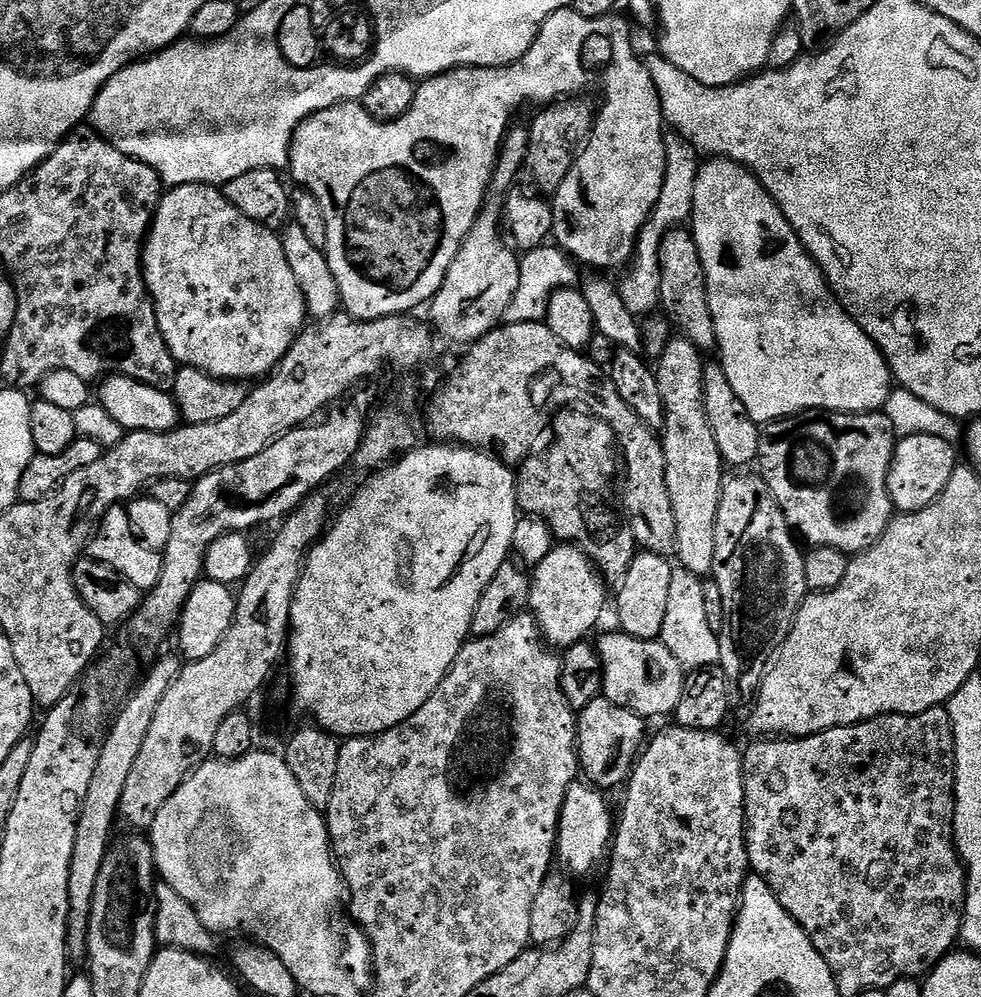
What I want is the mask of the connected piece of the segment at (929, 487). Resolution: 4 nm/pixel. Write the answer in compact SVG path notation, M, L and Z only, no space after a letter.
M930 434L897 439L892 465L888 471L888 497L892 499L893 509L900 514L917 512L936 501L942 490L946 490L958 467L956 451L950 442L942 442L942 438L930 438Z

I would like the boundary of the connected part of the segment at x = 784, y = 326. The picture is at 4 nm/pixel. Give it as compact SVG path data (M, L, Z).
M708 158L703 161L698 170L698 182L694 182L694 206L690 231L698 246L698 254L702 258L702 270L706 274L710 314L714 318L716 331L716 348L720 356L718 363L724 367L726 378L730 378L730 386L734 386L734 394L746 406L750 418L755 424L771 424L774 420L785 420L788 416L799 416L801 412L878 412L883 409L886 398L894 387L894 377L879 346L870 339L850 318L850 314L836 301L832 288L824 271L816 264L816 259L804 249L798 234L790 226L790 222L782 214L782 210L770 198L770 194L762 186L762 182L748 168L743 168L737 160L723 158Z

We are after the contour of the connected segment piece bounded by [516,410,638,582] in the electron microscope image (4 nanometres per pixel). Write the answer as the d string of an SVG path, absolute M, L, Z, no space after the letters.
M584 410L561 411L555 420L556 441L541 456L529 456L516 472L519 511L544 520L557 541L581 548L598 566L605 581L619 582L638 555L638 545L631 527L608 528L616 520L615 514L604 505L604 500L612 496L616 464L618 472L616 436L606 421Z

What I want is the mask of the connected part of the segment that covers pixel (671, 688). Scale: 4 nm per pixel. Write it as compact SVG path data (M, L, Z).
M613 630L601 640L595 641L596 651L600 654L604 671L602 694L614 706L622 706L634 714L651 718L651 716L671 717L682 698L686 669L666 650L659 640L643 640L626 635L625 632Z

